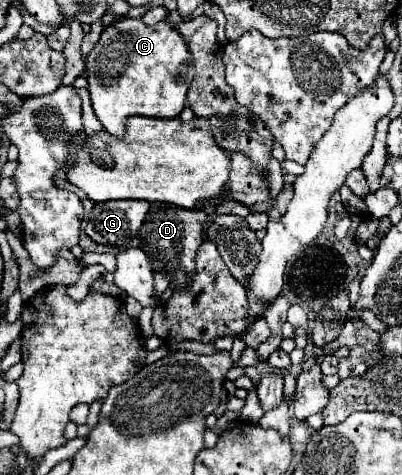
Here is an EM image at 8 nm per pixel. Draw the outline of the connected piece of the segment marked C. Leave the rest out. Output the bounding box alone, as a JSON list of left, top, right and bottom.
[86,18,194,138]

